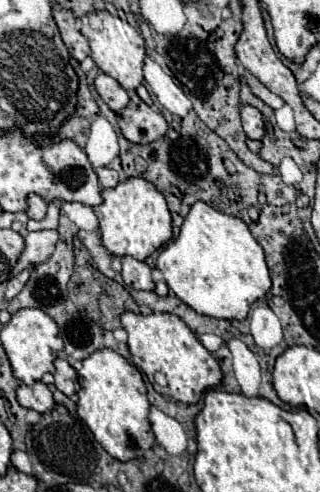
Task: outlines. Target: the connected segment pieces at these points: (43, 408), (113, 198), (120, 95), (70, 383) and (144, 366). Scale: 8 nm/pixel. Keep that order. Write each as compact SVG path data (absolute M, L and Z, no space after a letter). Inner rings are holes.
M35 382L31 386L27 384L19 384L17 388L17 400L21 406L37 410L37 412L51 412L51 408L55 406L53 402L53 394L51 390L43 384L43 382Z
M129 178L115 188L103 190L103 202L93 208L99 218L101 244L113 256L133 256L145 260L173 236L171 232L171 214L163 194L143 178Z
M99 74L97 80L95 80L95 88L99 92L99 96L103 98L103 102L113 110L113 112L119 112L121 108L125 108L129 104L129 96L127 96L127 90L119 86L117 80L113 80L111 76L107 74Z
M57 358L55 360L55 386L65 394L65 396L73 396L79 388L79 382L77 382L77 372L69 366L67 360L63 358Z
M123 312L121 324L129 336L127 346L129 346L133 364L151 380L153 388L159 394L169 396L175 402L197 404L205 390L221 384L223 374L221 374L217 360L203 348L203 344L195 338L195 334L189 330L189 326L179 316L167 314L167 312L161 312L161 314ZM155 372L165 374L167 386L155 384L153 380Z

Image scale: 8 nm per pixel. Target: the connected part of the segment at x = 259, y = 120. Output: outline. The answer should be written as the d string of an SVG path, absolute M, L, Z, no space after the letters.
M243 106L241 108L241 120L243 120L243 130L249 138L261 140L265 136L265 124L263 124L263 114L253 108L253 106Z

